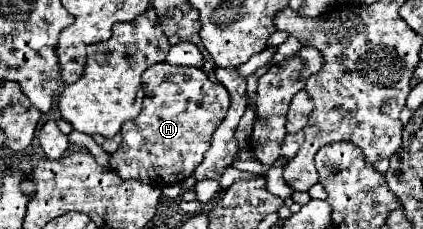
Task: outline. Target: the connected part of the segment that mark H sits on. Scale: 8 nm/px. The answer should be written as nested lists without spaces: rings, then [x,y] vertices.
[[[166,62],[150,66],[142,74],[142,84],[146,90],[144,108],[130,122],[134,126],[130,126],[128,122],[122,126],[122,144],[110,156],[110,168],[124,180],[132,178],[138,182],[148,182],[148,184],[158,184],[158,186],[180,184],[188,176],[192,176],[196,166],[204,160],[204,152],[210,148],[212,134],[224,120],[224,114],[228,112],[228,106],[230,106],[228,90],[222,84],[208,80],[206,72],[200,68],[170,66]]]

